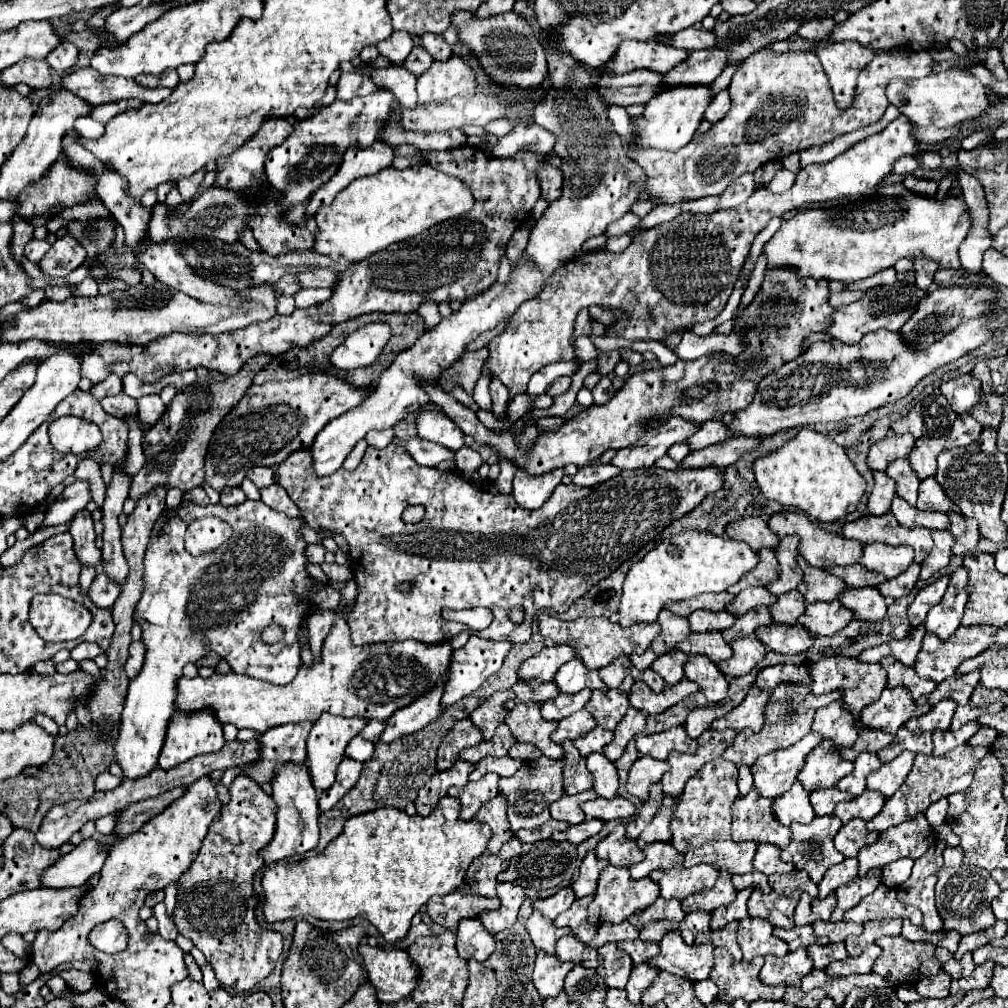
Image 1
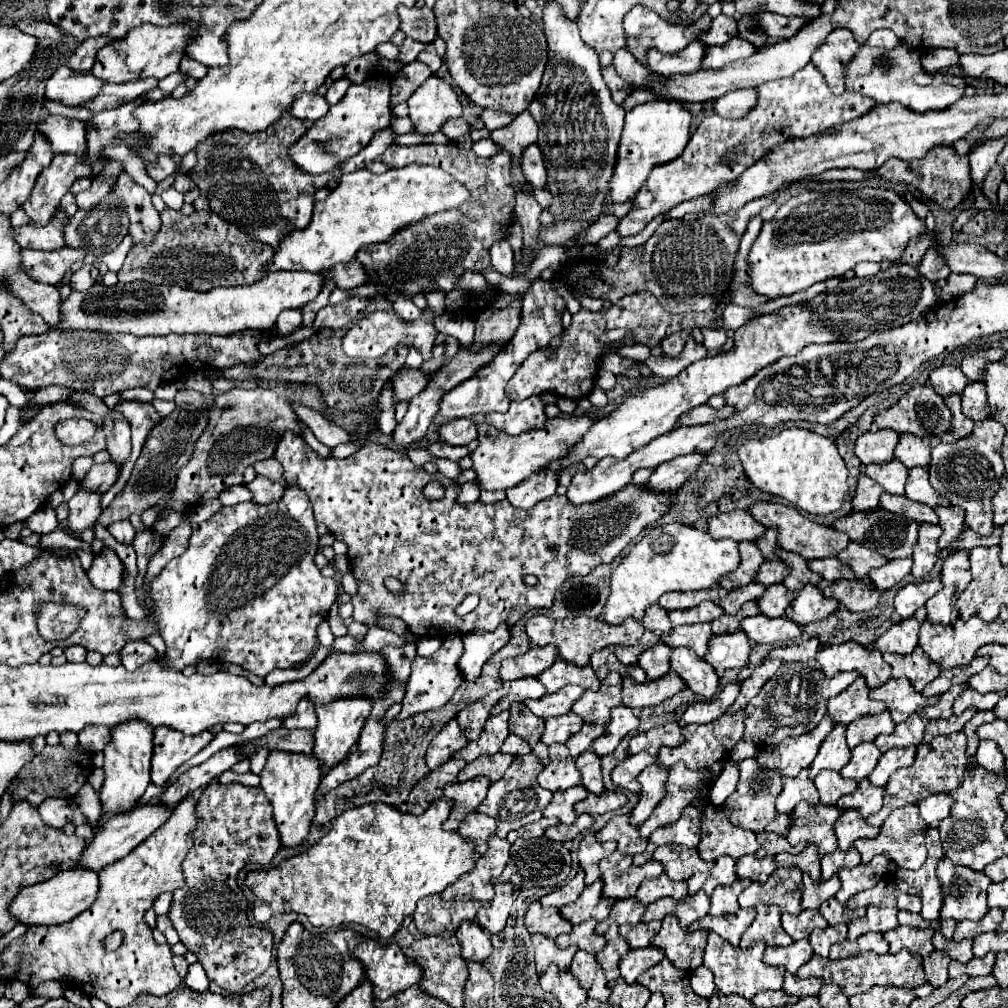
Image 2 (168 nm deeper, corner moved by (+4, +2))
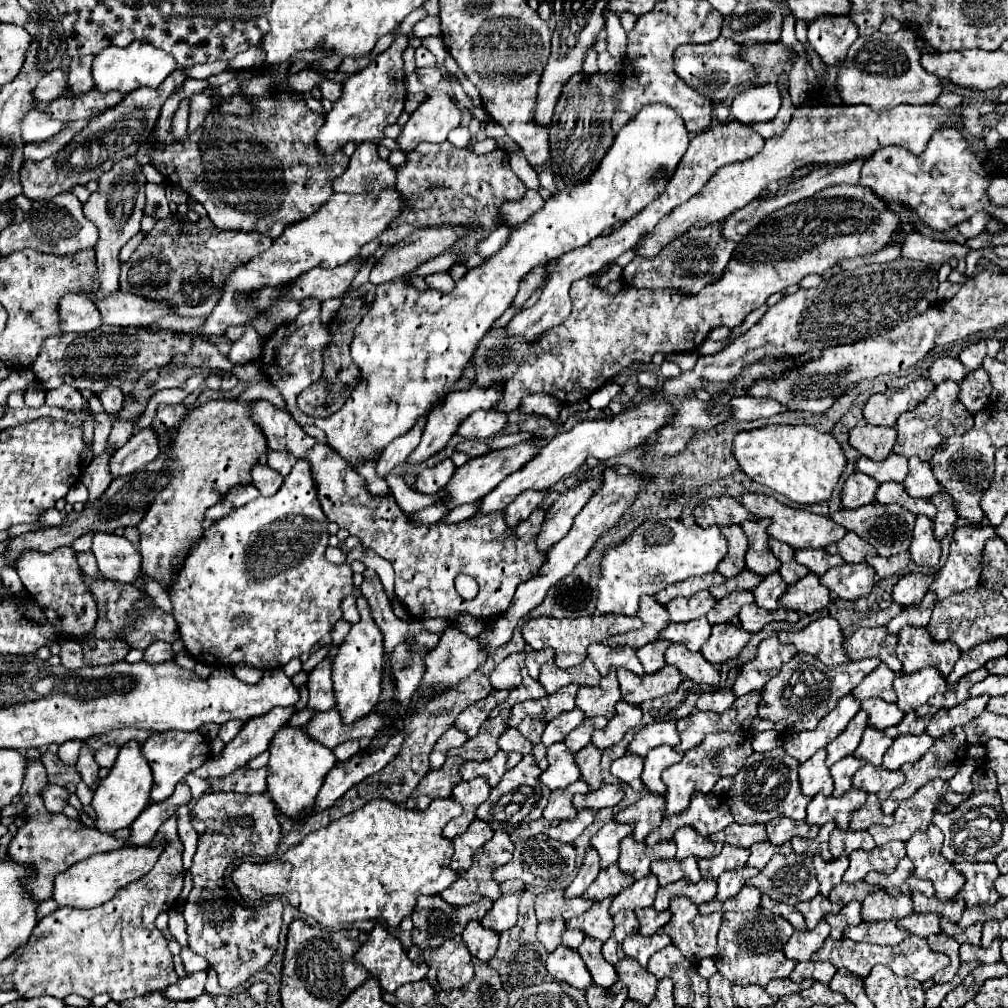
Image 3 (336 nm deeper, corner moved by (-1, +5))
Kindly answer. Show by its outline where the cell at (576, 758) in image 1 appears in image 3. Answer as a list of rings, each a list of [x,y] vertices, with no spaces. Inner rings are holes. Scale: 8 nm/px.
[[[555,743],[547,749],[549,767],[541,773],[541,783],[545,783],[549,789],[561,789],[581,779],[579,767],[573,761],[573,753],[563,745]]]

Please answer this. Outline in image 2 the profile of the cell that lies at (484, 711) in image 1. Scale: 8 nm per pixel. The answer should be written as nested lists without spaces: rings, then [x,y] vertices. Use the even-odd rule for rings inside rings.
[[[498,690],[498,692],[490,692],[486,694],[484,698],[480,698],[478,702],[472,702],[470,706],[466,706],[458,716],[458,724],[464,732],[464,736],[468,740],[478,740],[480,736],[480,730],[482,730],[482,724],[488,720],[490,716],[490,708],[504,696],[504,690]]]

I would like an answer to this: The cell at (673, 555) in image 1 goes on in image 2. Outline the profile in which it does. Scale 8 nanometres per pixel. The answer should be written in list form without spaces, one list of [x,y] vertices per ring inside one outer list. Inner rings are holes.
[[[684,524],[656,526],[630,550],[626,558],[610,576],[610,596],[604,604],[602,616],[608,624],[622,624],[626,618],[642,620],[644,610],[656,604],[658,598],[672,590],[706,590],[734,568],[738,568],[738,544],[730,538],[714,540],[708,532]]]

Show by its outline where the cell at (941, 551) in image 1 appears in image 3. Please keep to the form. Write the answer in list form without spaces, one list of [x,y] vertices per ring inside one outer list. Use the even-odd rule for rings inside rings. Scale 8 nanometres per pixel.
[[[919,515],[915,521],[915,531],[911,539],[911,559],[919,567],[935,567],[941,557],[941,545],[933,537],[933,521],[929,517]]]

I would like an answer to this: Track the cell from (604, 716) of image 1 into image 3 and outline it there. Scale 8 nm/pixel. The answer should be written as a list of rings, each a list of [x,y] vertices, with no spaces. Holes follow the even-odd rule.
[[[609,669],[609,673],[599,681],[595,687],[581,687],[575,699],[575,705],[587,717],[615,717],[615,705],[621,699],[619,683],[617,683],[617,669]]]

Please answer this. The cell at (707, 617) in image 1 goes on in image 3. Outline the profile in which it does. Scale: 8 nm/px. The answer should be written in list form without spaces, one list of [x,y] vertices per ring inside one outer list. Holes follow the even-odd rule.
[[[701,591],[701,593],[695,593],[695,597],[691,599],[673,599],[665,605],[665,609],[673,623],[687,623],[699,617],[705,617],[715,607],[715,603],[717,599],[711,597],[709,591]]]

